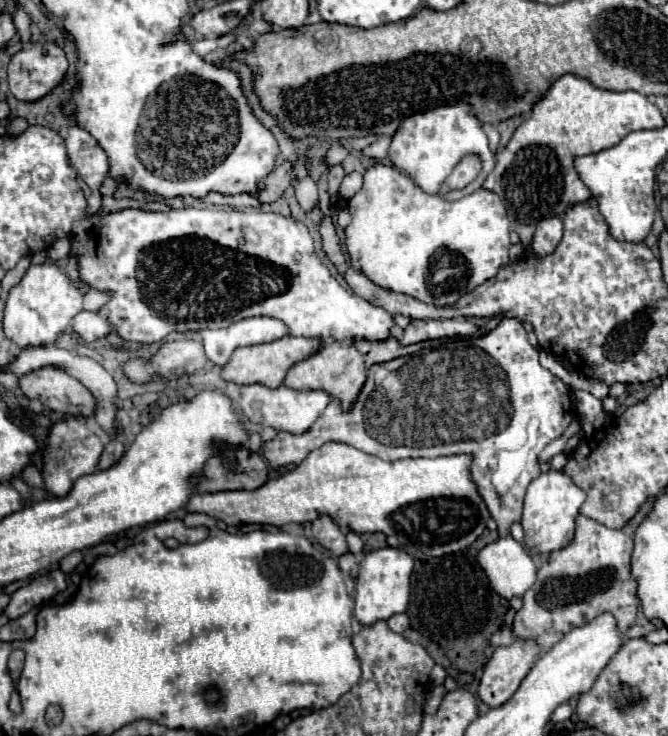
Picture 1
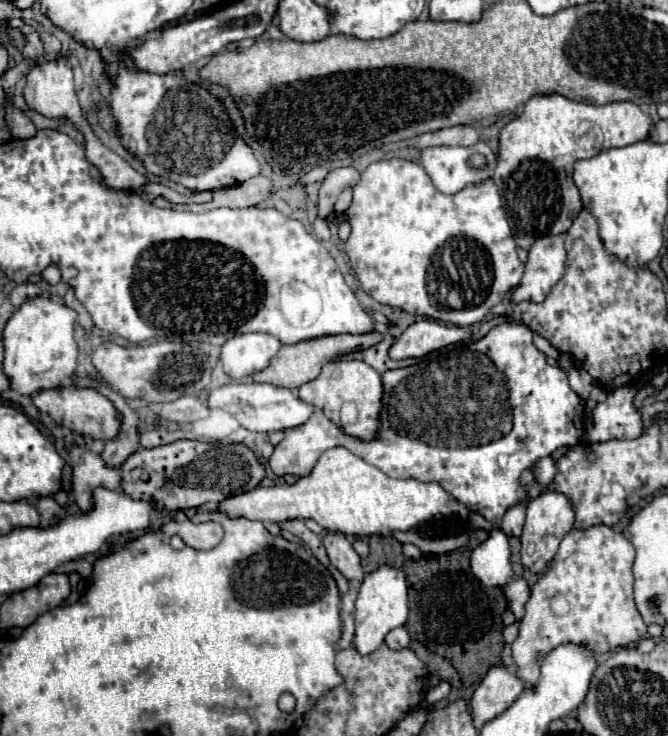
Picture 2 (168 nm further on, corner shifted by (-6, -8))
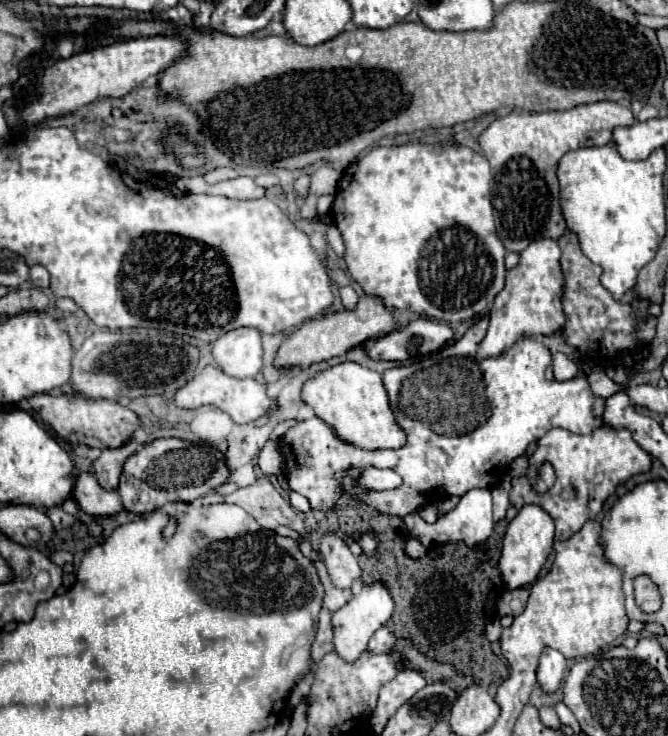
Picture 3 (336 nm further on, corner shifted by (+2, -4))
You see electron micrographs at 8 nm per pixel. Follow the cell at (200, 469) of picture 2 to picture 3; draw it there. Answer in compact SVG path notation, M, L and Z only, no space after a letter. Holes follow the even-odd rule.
M160 438L144 444L124 462L118 492L128 512L146 514L170 502L192 502L202 498L226 484L230 474L232 470L226 466L226 458L220 450L180 438Z

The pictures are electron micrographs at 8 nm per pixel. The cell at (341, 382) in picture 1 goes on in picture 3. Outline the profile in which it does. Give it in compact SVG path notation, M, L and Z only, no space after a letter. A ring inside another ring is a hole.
M342 362L316 372L310 380L304 382L302 400L316 412L316 416L320 416L330 428L334 428L334 432L342 440L358 448L378 450L404 446L404 432L396 424L390 410L382 376L366 366L360 366L356 362Z

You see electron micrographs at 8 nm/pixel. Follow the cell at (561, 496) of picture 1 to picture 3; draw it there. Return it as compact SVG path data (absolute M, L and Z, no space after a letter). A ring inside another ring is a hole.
M524 504L518 514L514 516L514 520L508 524L506 536L504 536L504 546L502 546L502 556L500 556L500 570L502 570L502 580L506 582L506 588L514 590L514 588L522 588L532 584L550 550L552 550L552 540L554 540L554 520L552 516L536 504Z

